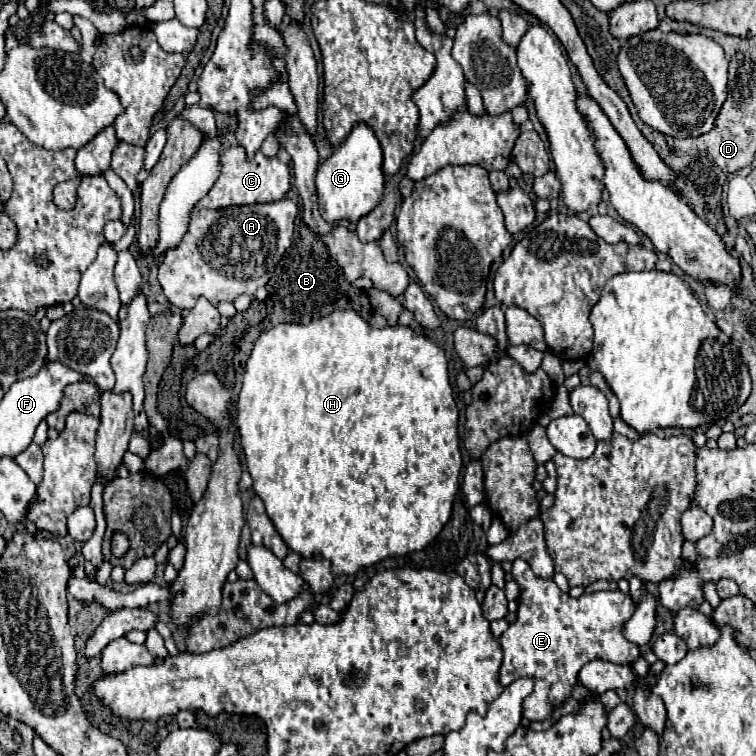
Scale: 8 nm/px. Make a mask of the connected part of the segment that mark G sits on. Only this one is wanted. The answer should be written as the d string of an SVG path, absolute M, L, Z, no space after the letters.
M357 122L345 142L319 166L317 170L317 196L319 210L325 220L351 220L353 224L369 214L383 194L383 150L381 144L365 122Z

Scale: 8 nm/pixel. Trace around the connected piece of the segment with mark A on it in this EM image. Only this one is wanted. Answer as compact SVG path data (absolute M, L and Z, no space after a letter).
M289 198L221 210L195 208L181 244L167 252L159 266L159 284L167 300L175 308L187 310L193 308L201 296L211 304L219 304L221 300L233 302L241 294L253 296L259 286L267 284L271 272L291 246L295 216L297 204Z

